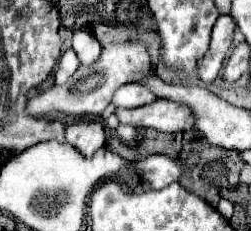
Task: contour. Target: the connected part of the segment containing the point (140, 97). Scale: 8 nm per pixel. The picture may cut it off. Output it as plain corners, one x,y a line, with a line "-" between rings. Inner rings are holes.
127,83
119,87
113,95
113,105
115,107
141,107
155,101
155,95
141,87
139,83

